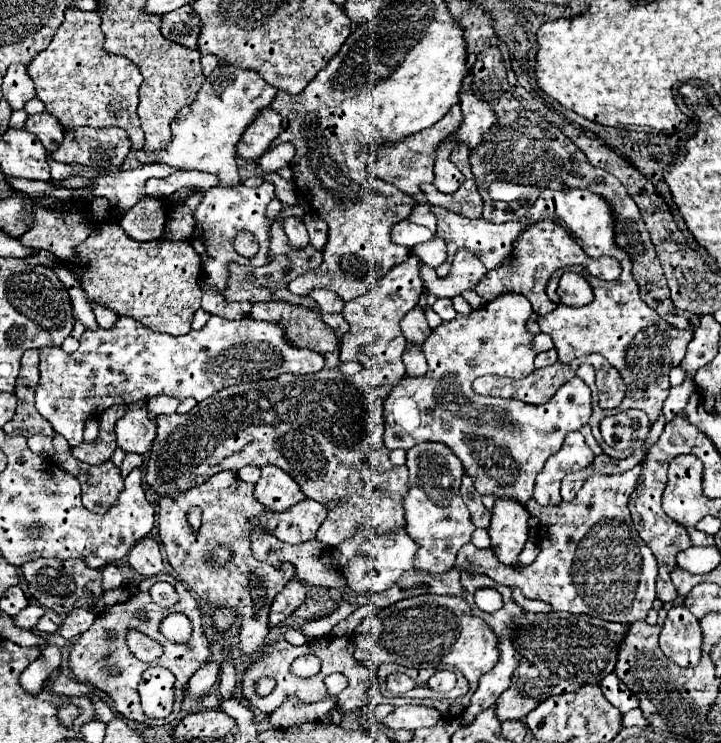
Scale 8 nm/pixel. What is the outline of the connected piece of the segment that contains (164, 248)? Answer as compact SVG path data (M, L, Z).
M117 221L101 223L77 247L77 257L61 263L77 273L91 305L99 303L115 315L133 317L157 333L189 333L193 313L201 307L201 289L197 283L201 257L189 247L189 241L133 241Z

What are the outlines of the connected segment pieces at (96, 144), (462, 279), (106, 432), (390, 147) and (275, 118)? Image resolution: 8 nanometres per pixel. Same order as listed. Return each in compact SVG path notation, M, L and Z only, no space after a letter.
M77 127L65 131L61 145L51 153L51 157L61 163L81 163L95 169L113 169L123 165L129 151L131 141L119 127Z
M465 249L455 255L451 273L445 279L439 279L435 275L435 269L431 269L429 265L421 265L421 277L429 293L445 299L453 299L455 295L461 295L467 289L475 289L485 275L487 269L483 267L483 263Z
M113 405L111 409L107 409L99 417L99 435L97 435L97 441L93 441L93 443L85 443L83 441L83 445L71 447L73 457L83 461L83 463L89 463L89 465L97 465L97 463L103 463L103 461L111 459L111 453L117 447L113 427L115 427L115 421L119 417L123 417L123 413L125 413L125 405Z
M453 105L449 109L449 113L445 117L441 117L435 125L423 129L421 133L413 133L409 137L405 137L403 141L385 141L375 149L375 157L377 157L377 173L373 173L375 177L395 185L399 191L409 193L419 205L425 203L425 193L421 193L421 185L423 183L433 183L433 149L449 135L453 133L457 127L461 125L461 109L459 105Z
M269 107L263 109L257 121L253 121L249 129L245 129L241 141L237 143L237 155L243 161L255 163L269 149L279 131L281 131L281 115L273 113L273 109Z

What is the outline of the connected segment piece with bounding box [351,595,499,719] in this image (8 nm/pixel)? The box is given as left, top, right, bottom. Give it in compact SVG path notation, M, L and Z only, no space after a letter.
M417 595L397 601L377 615L363 619L351 633L351 641L355 643L355 659L373 673L371 689L377 689L377 669L385 661L405 667L437 667L439 663L445 663L463 671L469 681L469 693L457 699L447 699L447 703L441 699L439 705L433 705L441 711L443 719L453 719L467 709L479 677L499 661L493 629L485 621L473 617L469 605L461 597L449 595Z

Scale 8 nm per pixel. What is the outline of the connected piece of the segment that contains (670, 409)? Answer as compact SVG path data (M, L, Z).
M685 377L681 385L671 387L671 393L669 393L669 397L665 399L665 405L663 405L663 413L665 413L667 421L671 421L671 415L673 415L673 413L683 411L683 407L687 405L689 395L691 395L693 391L695 391L695 383L693 383L691 377Z

